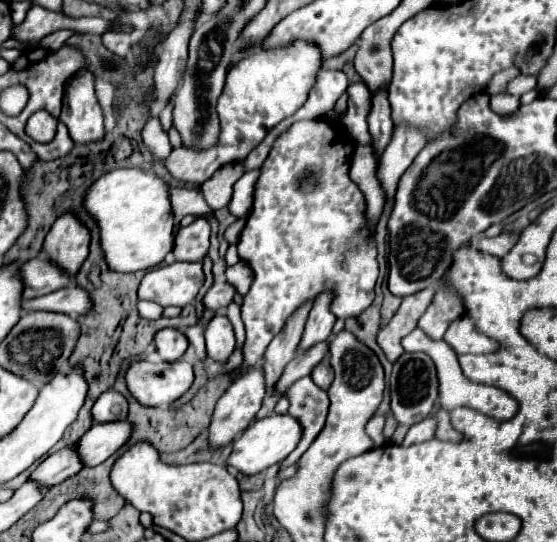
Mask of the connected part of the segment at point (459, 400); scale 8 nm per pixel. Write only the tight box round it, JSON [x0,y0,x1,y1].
[402,330,518,420]

